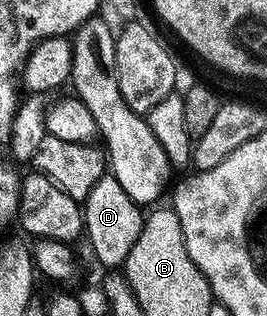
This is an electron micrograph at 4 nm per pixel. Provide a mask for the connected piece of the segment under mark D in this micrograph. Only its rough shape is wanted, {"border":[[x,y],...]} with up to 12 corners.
{"border":[[98,178],[82,202],[84,236],[104,270],[119,269],[145,209],[118,178]]}

